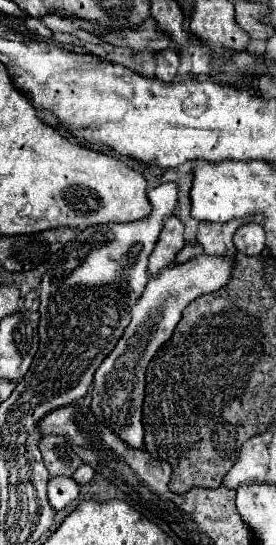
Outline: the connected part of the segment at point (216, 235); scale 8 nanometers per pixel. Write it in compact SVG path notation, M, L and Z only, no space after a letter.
M234 219L228 223L200 223L196 241L204 247L204 253L208 255L236 255L232 235L244 223L246 219Z

